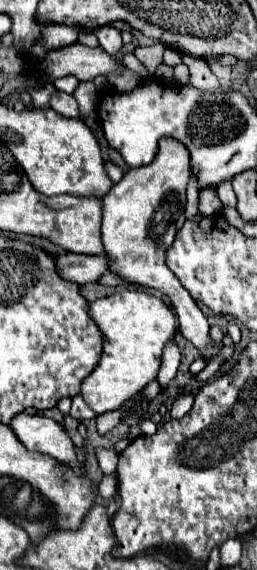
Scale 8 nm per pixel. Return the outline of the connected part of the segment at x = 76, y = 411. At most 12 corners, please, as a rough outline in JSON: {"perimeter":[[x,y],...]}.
{"perimeter":[[81,396],[71,399],[69,414],[79,421],[95,418]]}

